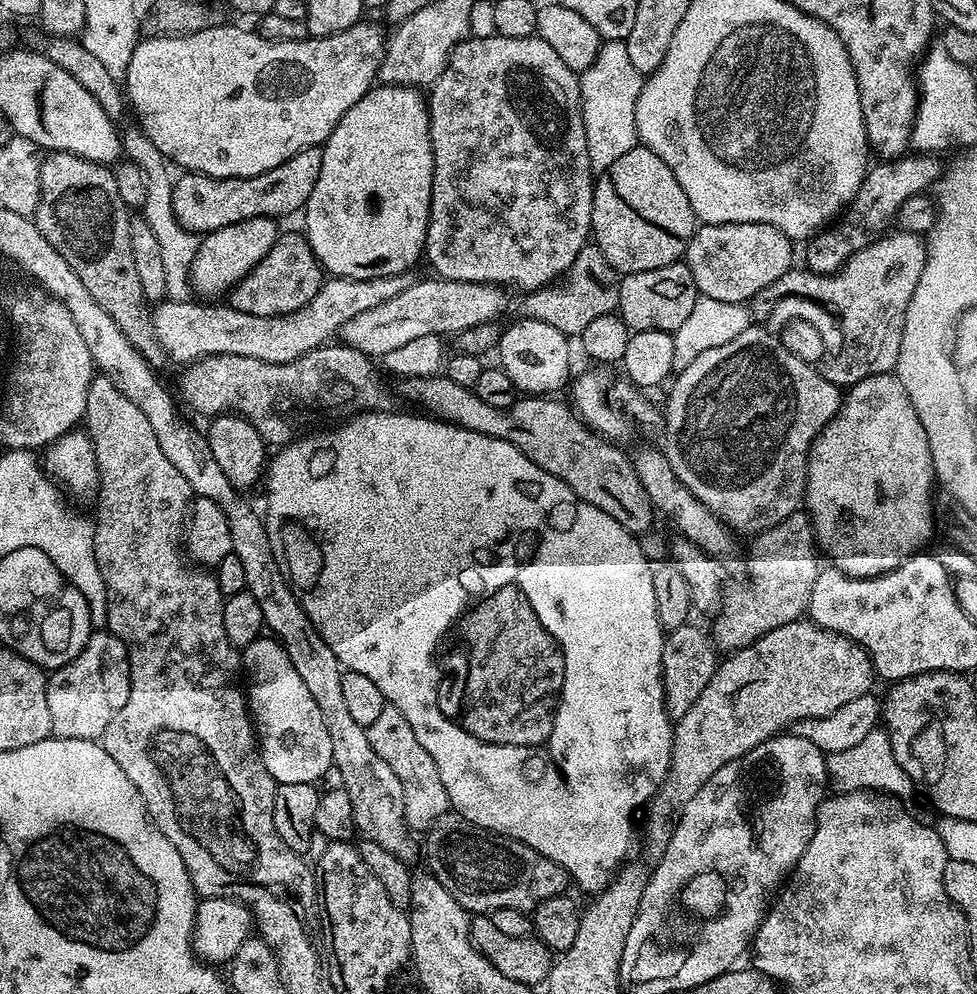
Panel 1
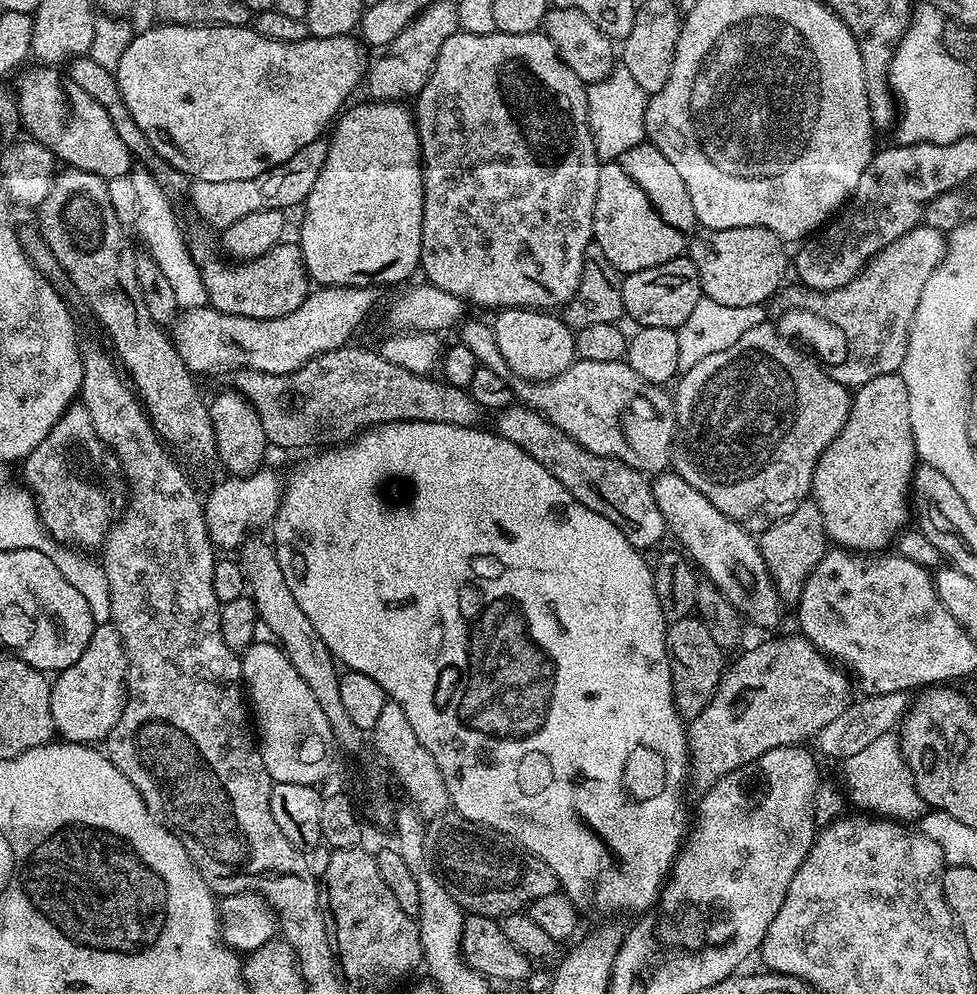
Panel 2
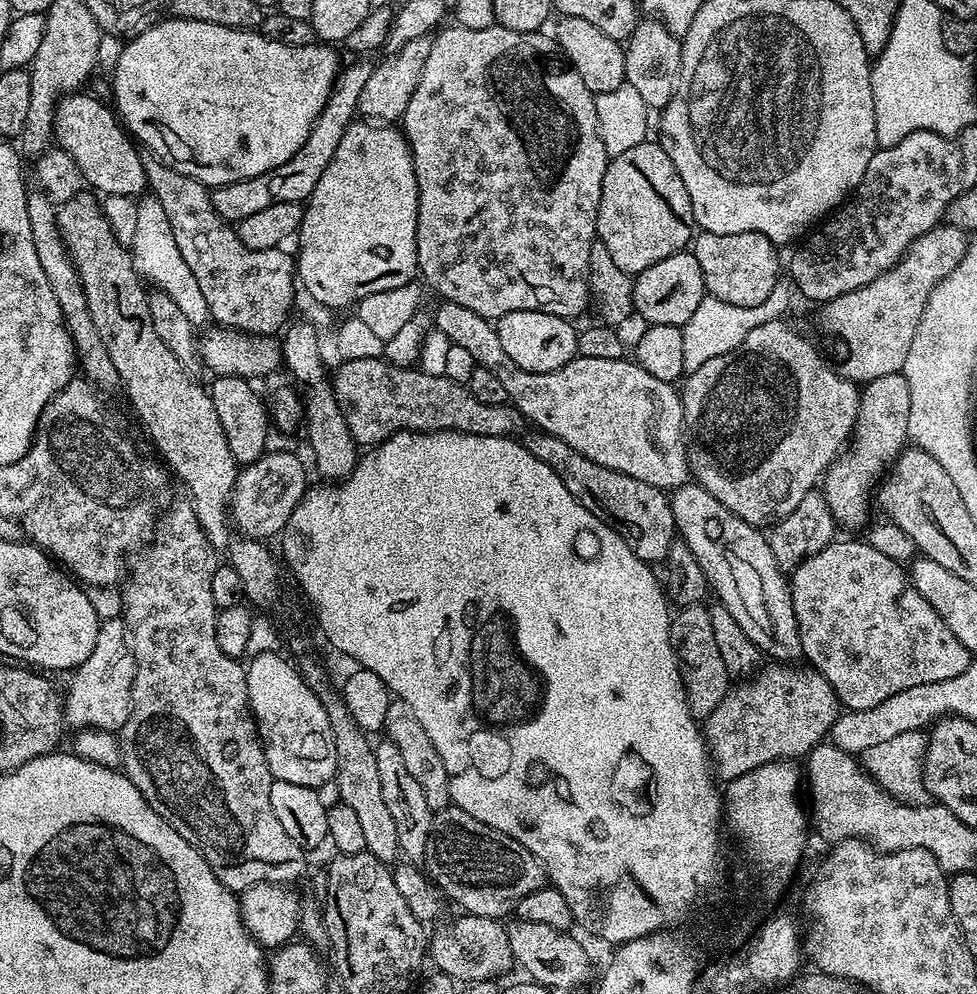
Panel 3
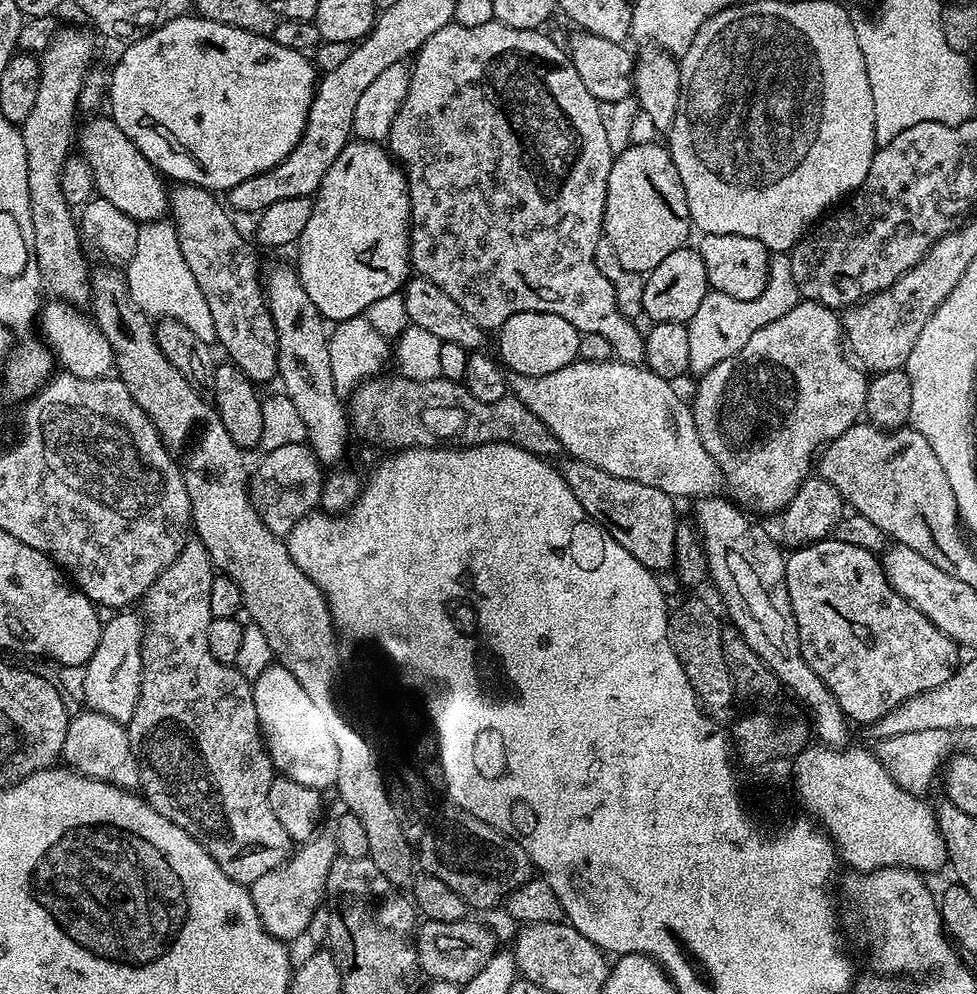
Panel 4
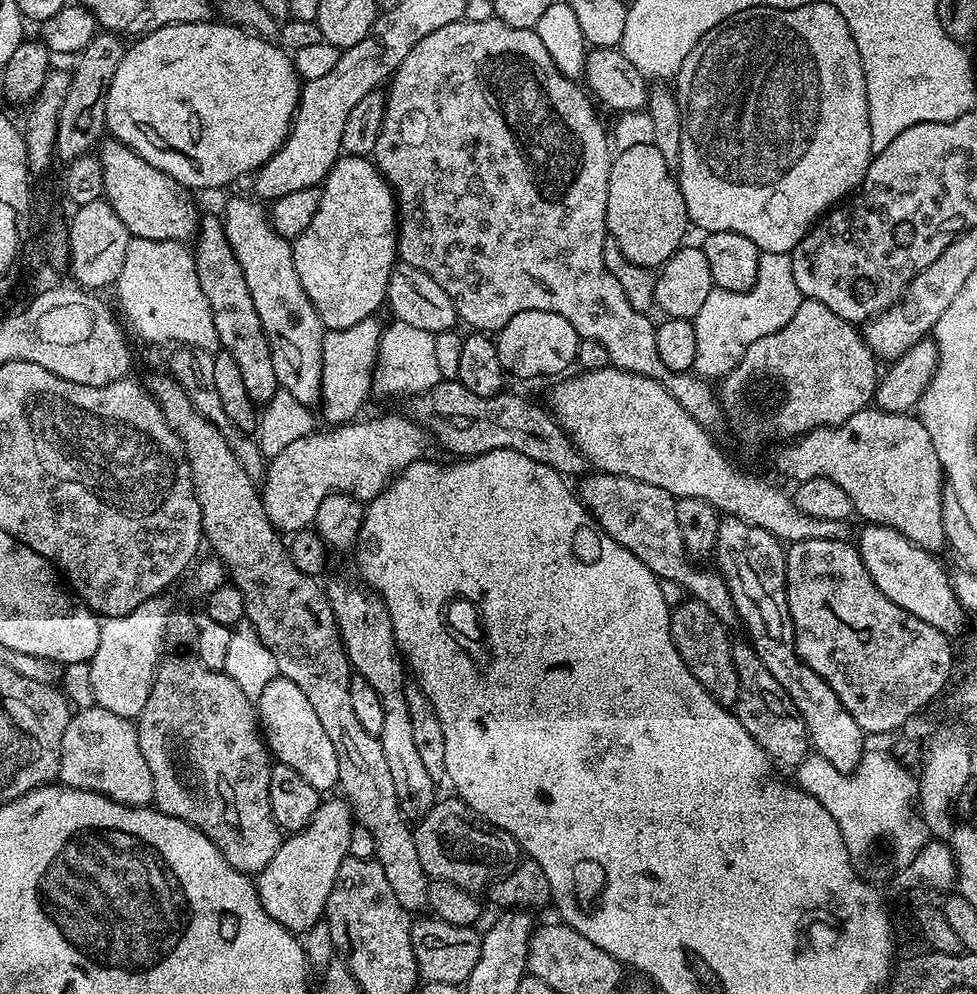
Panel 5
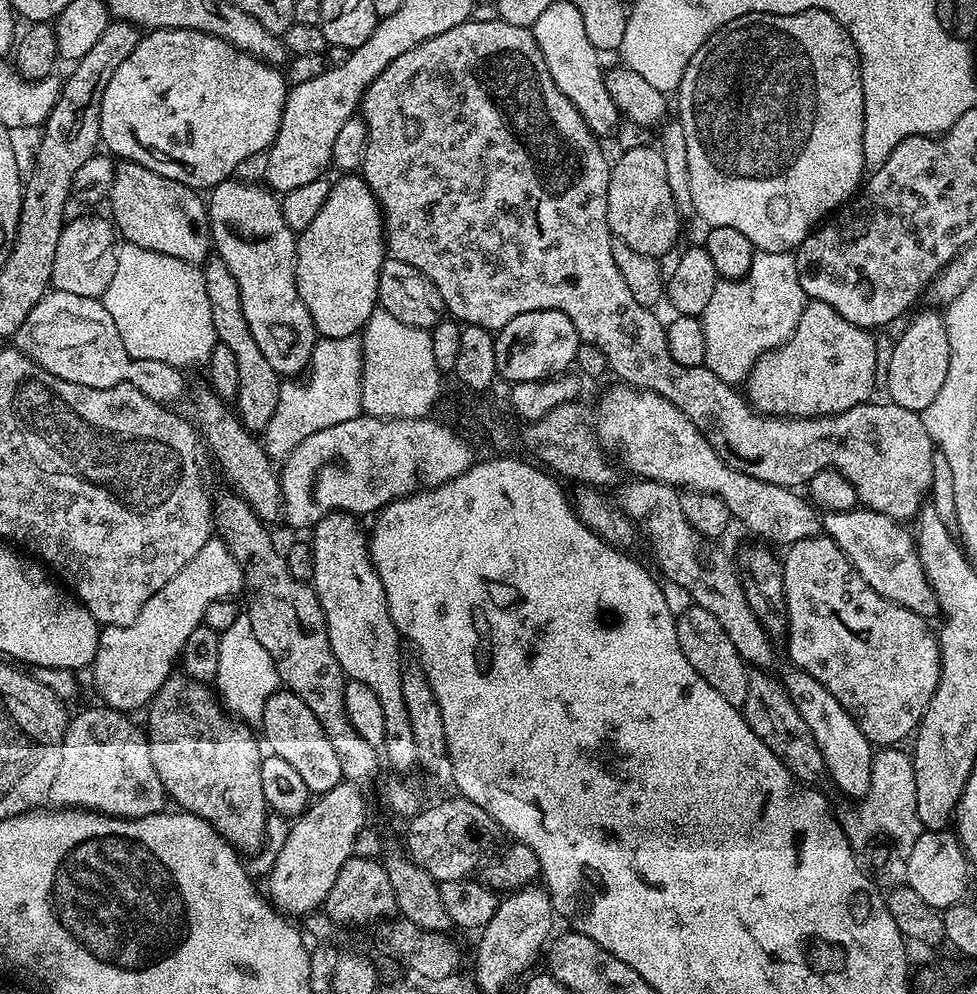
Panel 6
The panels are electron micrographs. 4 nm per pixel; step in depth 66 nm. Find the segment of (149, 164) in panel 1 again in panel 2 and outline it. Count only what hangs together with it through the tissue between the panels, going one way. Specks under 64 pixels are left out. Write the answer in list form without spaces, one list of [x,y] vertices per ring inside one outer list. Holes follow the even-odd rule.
[[[137,167],[131,173],[131,178],[138,186],[138,218],[134,231],[144,239],[143,247],[158,264],[162,273],[166,274],[166,279],[171,283],[181,309],[205,307],[208,304],[206,286],[202,282],[200,267],[194,262],[188,249],[185,229],[183,227],[180,229],[180,224],[176,221],[176,212],[172,209],[173,201],[144,167]]]

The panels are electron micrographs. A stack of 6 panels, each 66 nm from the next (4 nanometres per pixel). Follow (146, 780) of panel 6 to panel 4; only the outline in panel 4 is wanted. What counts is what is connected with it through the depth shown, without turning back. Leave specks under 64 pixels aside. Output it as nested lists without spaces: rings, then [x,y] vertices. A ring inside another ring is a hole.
[[[91,710],[83,711],[77,716],[75,713],[68,721],[63,763],[83,776],[89,776],[119,788],[139,789],[140,767],[134,750],[130,746],[127,727],[119,724],[114,718],[106,718],[106,714],[98,714]]]

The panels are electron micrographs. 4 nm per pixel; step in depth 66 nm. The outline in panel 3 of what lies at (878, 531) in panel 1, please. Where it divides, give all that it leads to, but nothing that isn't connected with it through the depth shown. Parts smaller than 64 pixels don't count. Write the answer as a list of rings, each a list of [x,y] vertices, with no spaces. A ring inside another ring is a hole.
[[[899,372],[886,374],[886,378],[874,378],[863,385],[860,393],[860,409],[856,419],[856,429],[852,431],[850,443],[832,461],[832,465],[828,467],[828,471],[822,477],[822,491],[830,506],[830,514],[836,519],[836,523],[841,529],[860,527],[863,529],[869,523],[868,507],[873,507],[874,489],[885,475],[886,466],[891,465],[896,457],[904,451],[908,440],[909,422],[910,386],[904,375]]]

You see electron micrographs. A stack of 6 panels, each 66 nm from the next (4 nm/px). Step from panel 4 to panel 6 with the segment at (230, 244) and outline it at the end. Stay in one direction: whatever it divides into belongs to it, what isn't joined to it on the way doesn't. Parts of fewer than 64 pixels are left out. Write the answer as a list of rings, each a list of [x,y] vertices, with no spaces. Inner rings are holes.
[[[212,258],[203,265],[204,281],[206,282],[206,298],[210,298],[210,314],[214,317],[214,330],[217,341],[225,344],[234,354],[238,362],[238,390],[234,399],[234,408],[241,423],[253,434],[263,433],[267,423],[274,416],[278,407],[279,388],[282,377],[270,366],[266,354],[254,342],[254,334],[246,322],[246,314],[242,312],[242,302],[238,292],[238,282],[230,274],[226,262]]]

